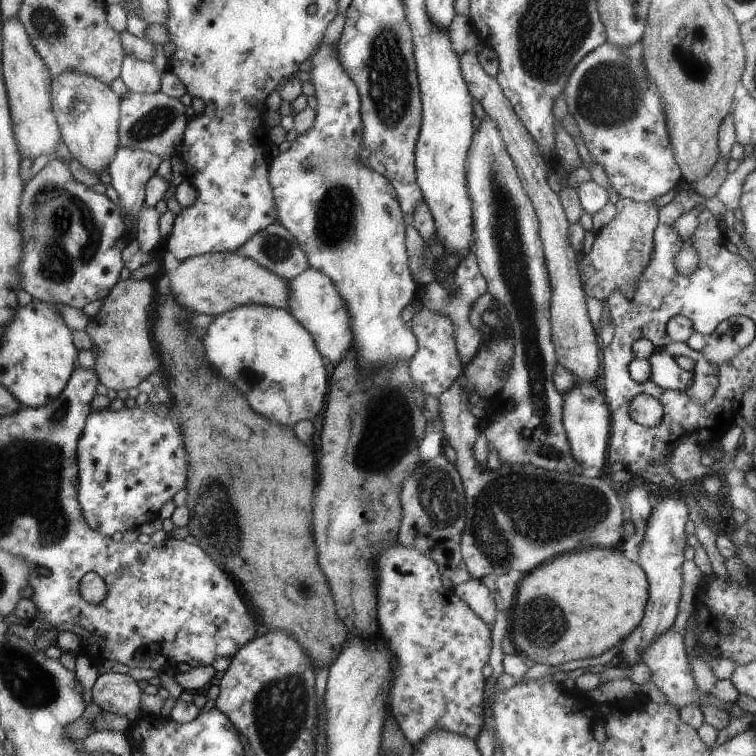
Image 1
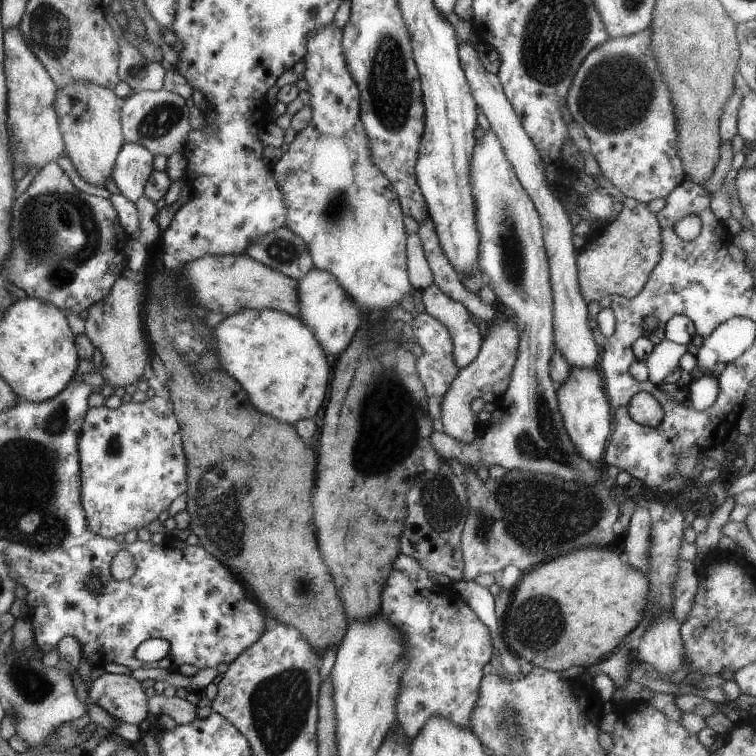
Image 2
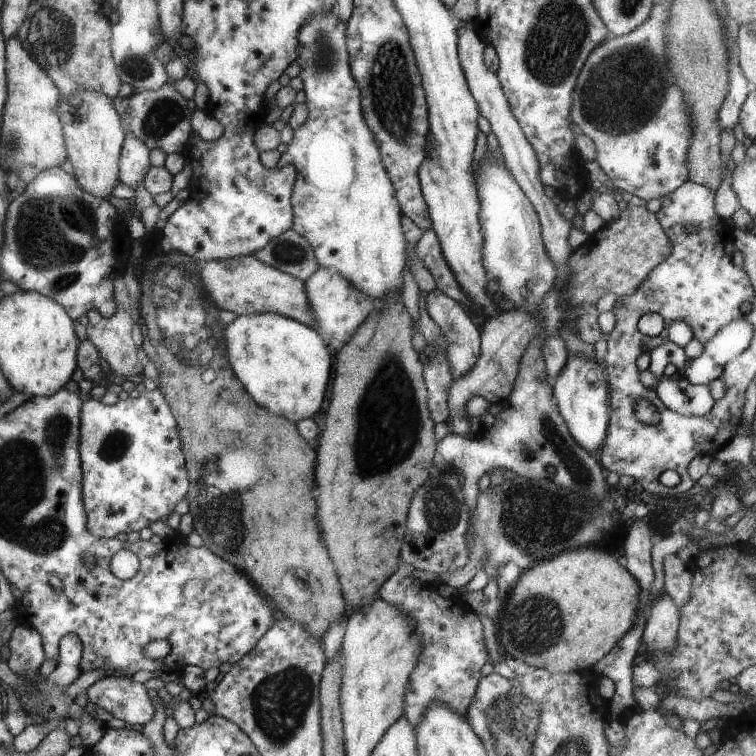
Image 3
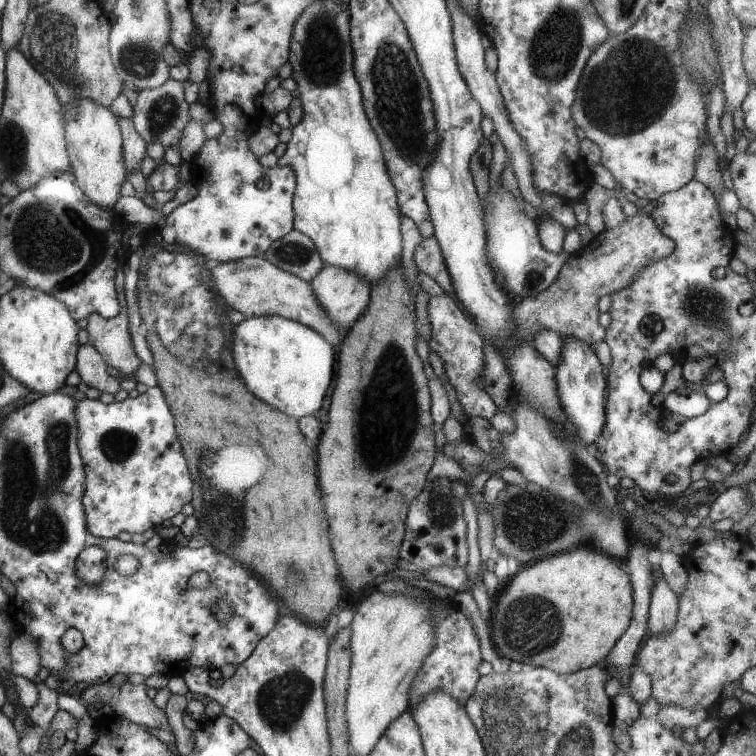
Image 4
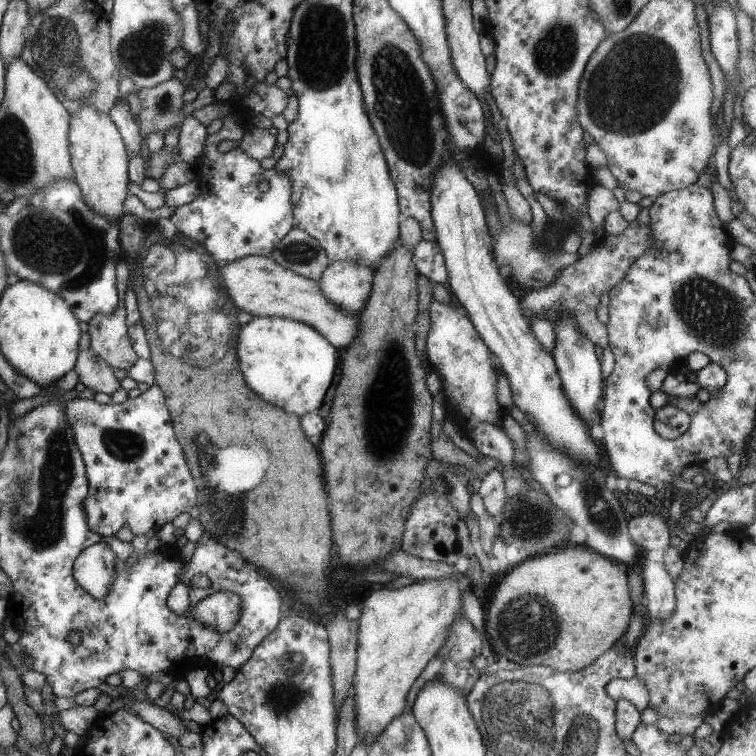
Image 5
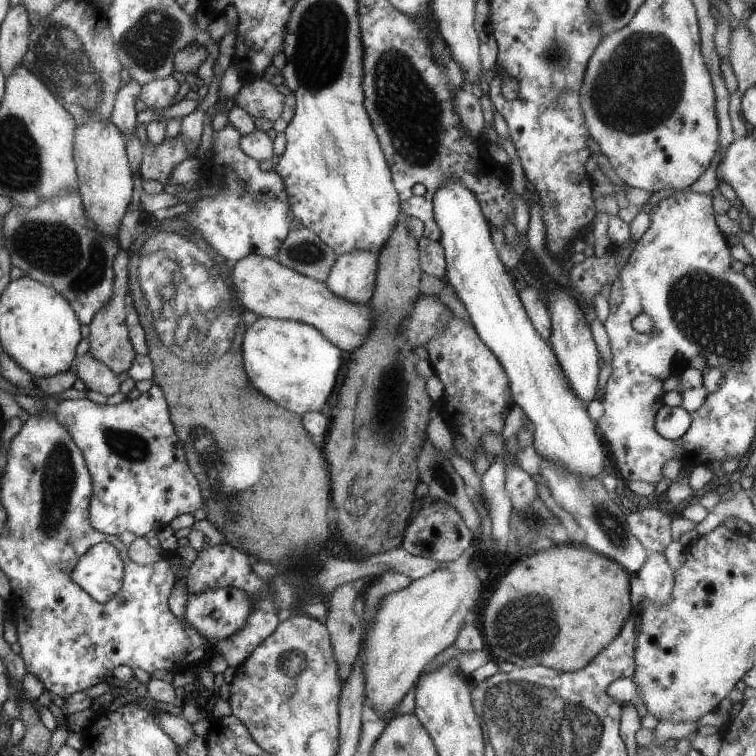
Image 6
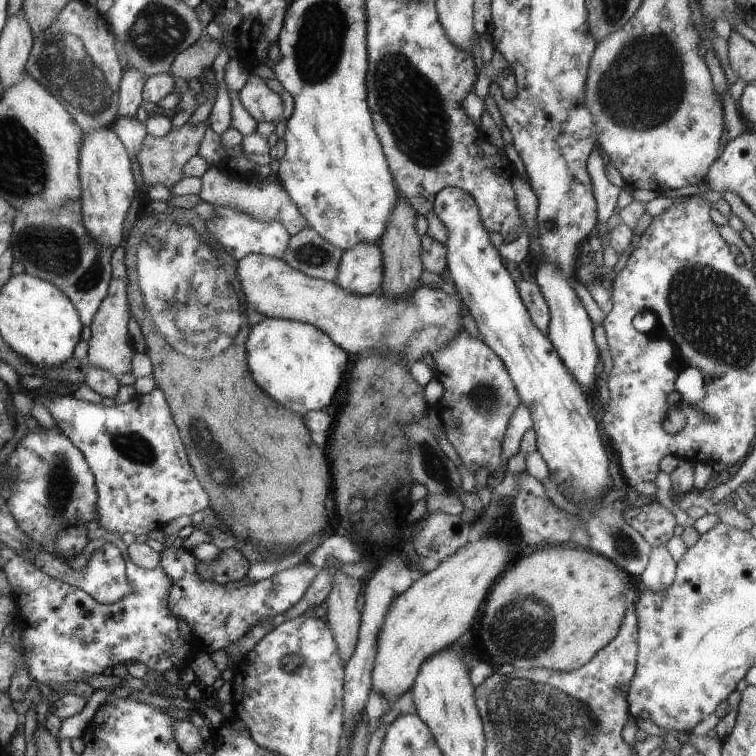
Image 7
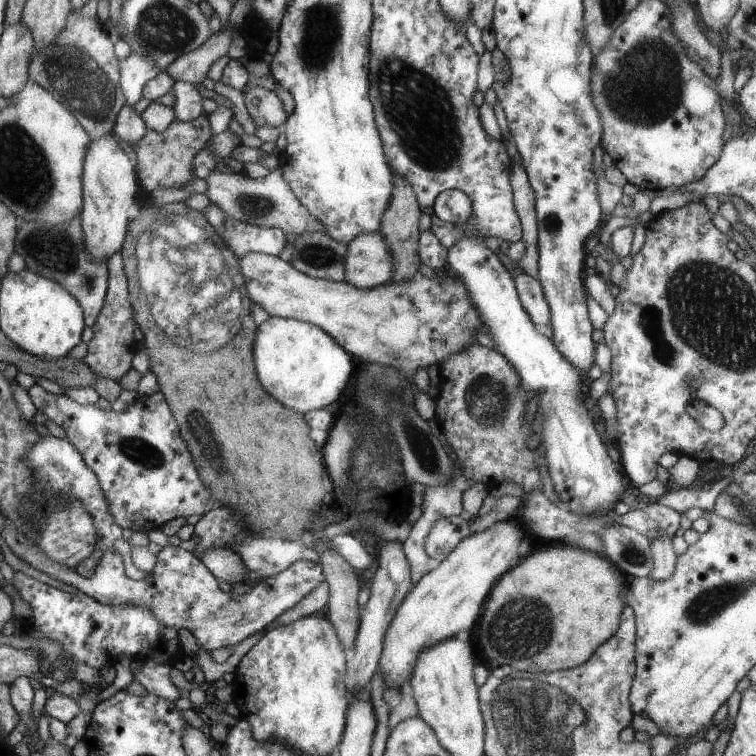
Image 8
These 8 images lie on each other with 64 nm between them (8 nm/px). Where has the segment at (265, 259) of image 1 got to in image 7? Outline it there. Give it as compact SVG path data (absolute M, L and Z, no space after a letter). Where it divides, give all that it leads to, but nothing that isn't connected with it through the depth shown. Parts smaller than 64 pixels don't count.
M305 227L289 237L284 253L283 260L291 268L308 277L333 282L343 250L323 240L315 230Z

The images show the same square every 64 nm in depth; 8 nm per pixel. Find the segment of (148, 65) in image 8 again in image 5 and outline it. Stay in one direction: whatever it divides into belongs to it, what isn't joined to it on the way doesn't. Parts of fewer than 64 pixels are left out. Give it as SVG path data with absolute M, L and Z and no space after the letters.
M125 97L117 99L115 103L108 112L111 122L115 124L123 144L125 146L125 152L127 156L135 156L141 148L141 136L139 136L139 130L137 124L135 124L135 115L131 114L129 110L129 105Z

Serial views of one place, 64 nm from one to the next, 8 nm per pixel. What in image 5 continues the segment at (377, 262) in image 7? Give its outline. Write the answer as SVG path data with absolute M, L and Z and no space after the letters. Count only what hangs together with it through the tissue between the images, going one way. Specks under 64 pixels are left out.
M335 260L316 280L319 290L343 314L358 314L367 302L374 270L367 264L351 260Z

